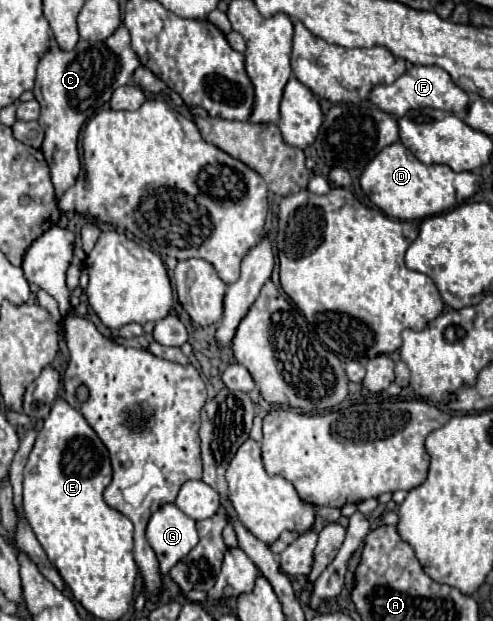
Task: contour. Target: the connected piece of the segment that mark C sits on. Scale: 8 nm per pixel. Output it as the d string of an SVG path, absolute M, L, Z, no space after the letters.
M123 24L105 42L91 44L87 40L79 40L73 52L63 52L57 44L53 44L53 48L41 58L37 66L37 80L33 94L41 104L39 124L43 126L45 132L41 150L51 170L51 184L55 188L55 198L61 198L65 190L69 190L75 184L81 172L77 140L83 122L109 102L113 90L129 82L139 64L141 62L129 44L129 32Z

